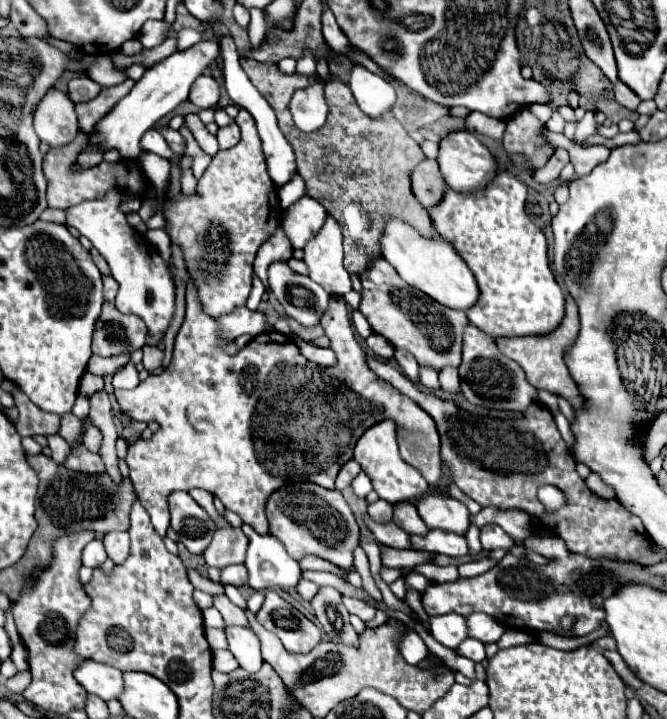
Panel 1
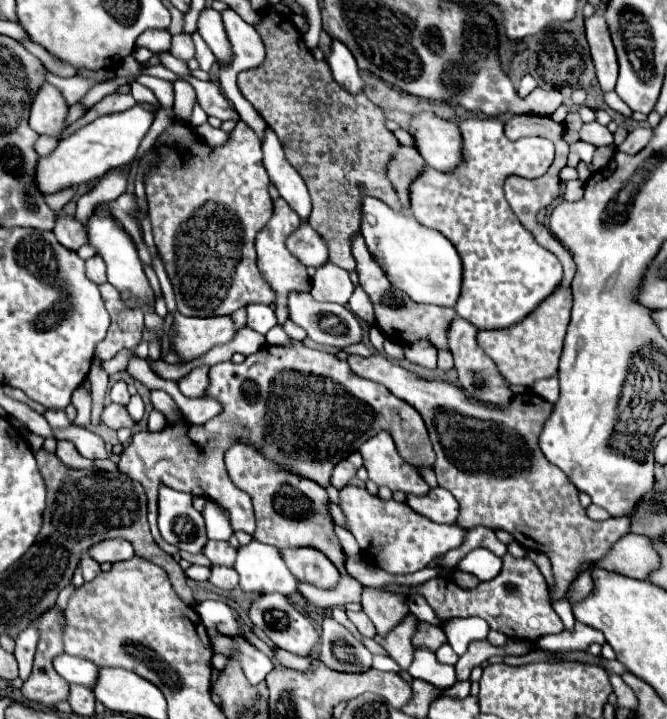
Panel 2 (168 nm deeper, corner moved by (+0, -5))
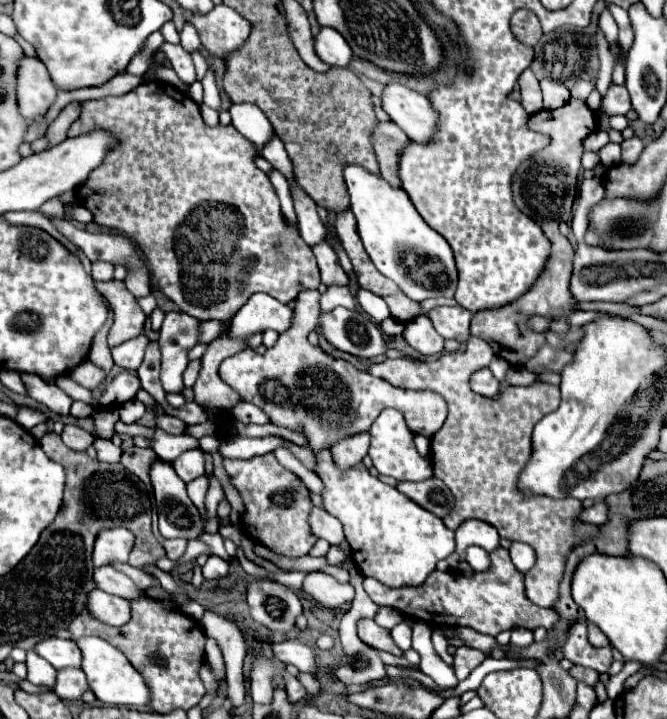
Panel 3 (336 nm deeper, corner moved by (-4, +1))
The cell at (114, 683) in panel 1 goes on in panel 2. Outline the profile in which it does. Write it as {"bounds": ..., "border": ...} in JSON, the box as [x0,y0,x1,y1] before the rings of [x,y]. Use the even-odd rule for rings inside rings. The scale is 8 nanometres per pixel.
{"bounds":[54,654,96,688],"border":[[[58,654],[54,658],[54,670],[68,682],[68,684],[82,684],[94,688],[96,684],[96,664],[84,658]]]}

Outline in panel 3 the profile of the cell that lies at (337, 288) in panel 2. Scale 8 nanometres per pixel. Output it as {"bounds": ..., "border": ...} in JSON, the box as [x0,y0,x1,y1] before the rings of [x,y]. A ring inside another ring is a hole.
{"bounds":[320,286,356,310],"border":[[[328,286],[326,292],[322,292],[320,298],[320,308],[322,310],[332,310],[336,306],[346,306],[346,308],[356,308],[354,296],[348,286]]]}

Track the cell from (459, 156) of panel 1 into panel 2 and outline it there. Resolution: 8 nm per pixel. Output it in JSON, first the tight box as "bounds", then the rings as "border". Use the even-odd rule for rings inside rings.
{"bounds":[410,112,462,172],"border":[[[418,112],[410,120],[414,148],[428,166],[440,172],[452,172],[460,164],[462,136],[454,122],[440,120],[434,112]]]}

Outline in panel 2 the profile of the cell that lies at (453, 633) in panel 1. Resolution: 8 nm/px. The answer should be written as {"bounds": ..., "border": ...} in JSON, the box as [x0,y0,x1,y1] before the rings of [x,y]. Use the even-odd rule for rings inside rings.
{"bounds":[436,644,458,664],"border":[[[444,644],[444,646],[440,646],[438,650],[436,650],[436,656],[438,656],[438,660],[440,662],[444,662],[444,664],[456,664],[456,660],[458,660],[458,654],[450,648],[450,644]]]}

